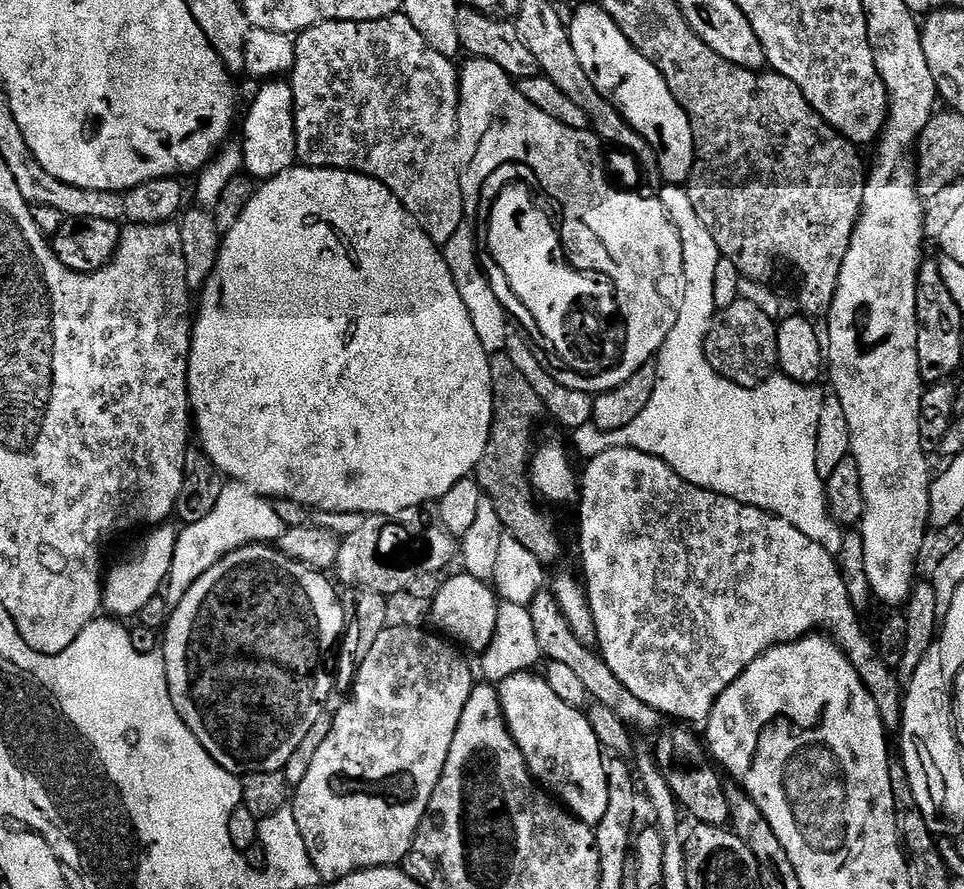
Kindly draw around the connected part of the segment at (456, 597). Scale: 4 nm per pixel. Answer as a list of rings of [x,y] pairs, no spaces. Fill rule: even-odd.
[[[467,574],[459,575],[445,579],[431,597],[432,620],[437,628],[435,631],[457,645],[465,644],[475,654],[483,654],[494,638],[494,626],[498,622],[500,609],[498,597],[485,581]]]

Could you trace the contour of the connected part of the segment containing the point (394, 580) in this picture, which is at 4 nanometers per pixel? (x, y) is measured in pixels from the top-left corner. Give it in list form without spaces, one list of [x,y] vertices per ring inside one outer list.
[[[423,507],[411,508],[393,516],[367,517],[363,528],[353,527],[350,532],[348,537],[345,535],[341,539],[335,575],[340,575],[344,586],[374,590],[386,598],[393,598],[399,592],[407,593],[417,582],[443,573],[443,568],[454,560],[458,552],[457,541],[443,528],[439,519]]]

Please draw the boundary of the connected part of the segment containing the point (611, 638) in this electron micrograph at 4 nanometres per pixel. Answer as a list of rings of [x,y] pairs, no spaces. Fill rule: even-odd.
[[[611,448],[606,450],[606,454],[598,454],[598,458],[587,461],[583,467],[584,474],[582,470],[578,480],[580,560],[584,563],[582,583],[588,594],[590,610],[594,614],[598,651],[603,656],[606,666],[610,666],[610,670],[618,678],[618,682],[622,682],[622,686],[626,686],[626,690],[630,690],[634,698],[646,702],[646,706],[654,706],[654,710],[658,710],[666,718],[672,719],[673,716],[676,719],[673,721],[676,722],[707,721],[716,699],[744,673],[750,662],[754,662],[763,652],[774,646],[801,640],[804,636],[811,636],[819,630],[836,641],[837,646],[844,651],[850,666],[858,670],[858,678],[862,678],[870,698],[874,698],[874,706],[878,706],[878,714],[885,729],[899,729],[900,712],[904,709],[902,681],[893,669],[886,666],[886,662],[880,660],[875,643],[860,629],[860,620],[856,617],[859,616],[858,610],[850,602],[850,594],[846,594],[846,582],[842,582],[837,557],[818,546],[818,542],[806,538],[802,530],[794,530],[794,526],[790,526],[790,522],[786,522],[781,516],[763,512],[761,508],[694,486],[686,482],[686,478],[674,474],[674,470],[665,460],[642,454],[642,450]]]

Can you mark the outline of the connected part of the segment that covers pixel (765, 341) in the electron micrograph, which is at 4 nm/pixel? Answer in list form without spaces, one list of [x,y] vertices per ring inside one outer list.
[[[741,298],[712,317],[712,325],[704,334],[704,353],[719,376],[743,388],[753,388],[774,375],[778,368],[777,321],[768,316],[765,309]]]

